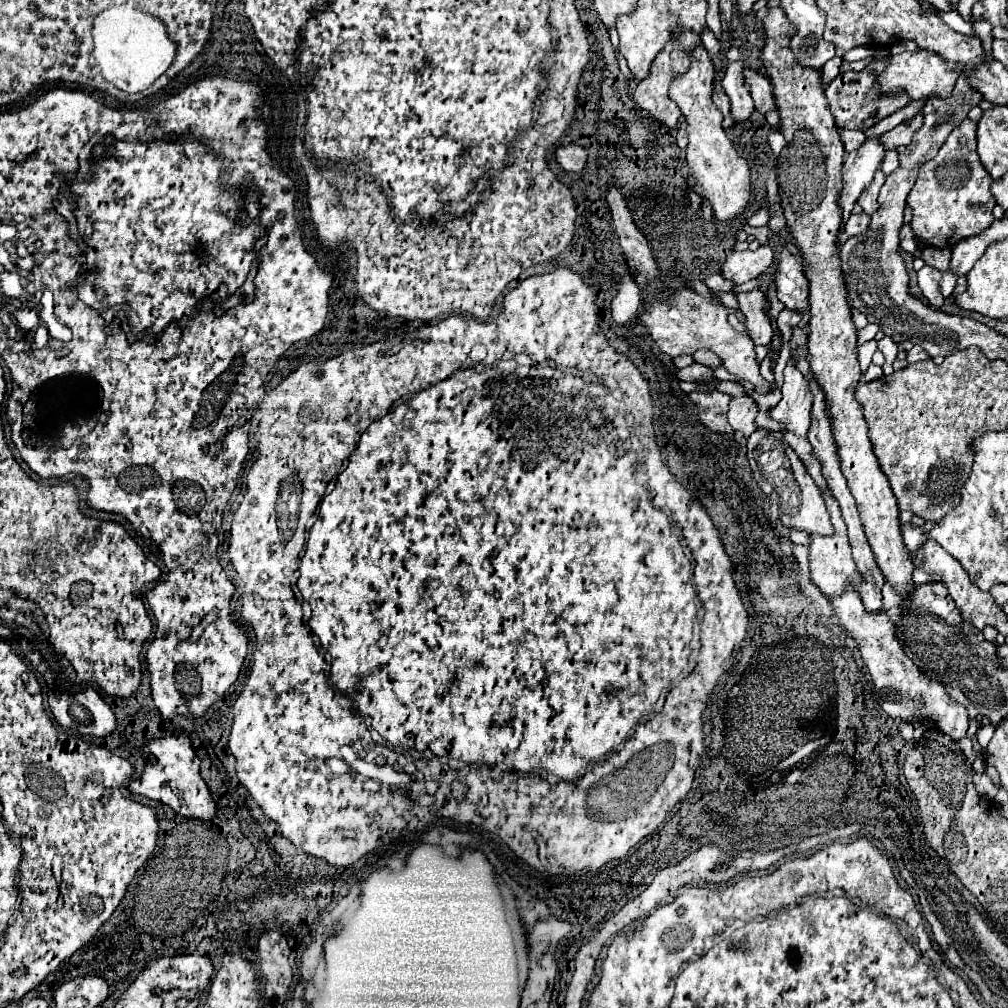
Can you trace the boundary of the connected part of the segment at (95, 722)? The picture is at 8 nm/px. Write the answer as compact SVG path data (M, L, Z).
M87 687L67 699L49 699L55 721L65 729L75 729L87 737L107 737L117 729L117 719L103 697Z

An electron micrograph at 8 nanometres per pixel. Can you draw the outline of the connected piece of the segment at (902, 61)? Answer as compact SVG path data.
M917 49L913 53L903 51L899 55L891 55L889 63L887 63L887 69L877 79L881 83L883 93L905 89L911 95L911 99L919 99L919 97L927 97L927 95L945 97L947 93L953 91L953 85L955 85L961 71L963 71L963 67L959 63L949 63L935 51Z

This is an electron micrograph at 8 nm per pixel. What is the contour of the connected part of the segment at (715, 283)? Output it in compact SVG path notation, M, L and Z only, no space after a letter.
M711 275L711 277L705 281L705 285L707 285L711 291L723 291L723 293L733 293L733 295L735 295L735 289L737 289L737 285L729 283L729 281L723 279L721 275Z

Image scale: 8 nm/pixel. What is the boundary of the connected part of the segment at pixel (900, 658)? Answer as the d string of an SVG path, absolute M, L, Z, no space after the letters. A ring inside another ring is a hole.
M847 591L841 597L831 599L833 613L839 617L841 625L857 639L861 655L867 663L867 669L873 677L875 689L879 693L879 703L883 711L889 717L897 717L903 721L933 721L937 727L941 727L943 733L951 735L953 739L963 739L969 727L969 717L967 709L959 705L955 699L951 699L945 691L945 687L929 677L923 677L917 669L917 665L905 655L903 643L897 637L895 623L889 619L889 615L881 611L867 611L859 599L857 591ZM923 697L923 699L921 699Z

